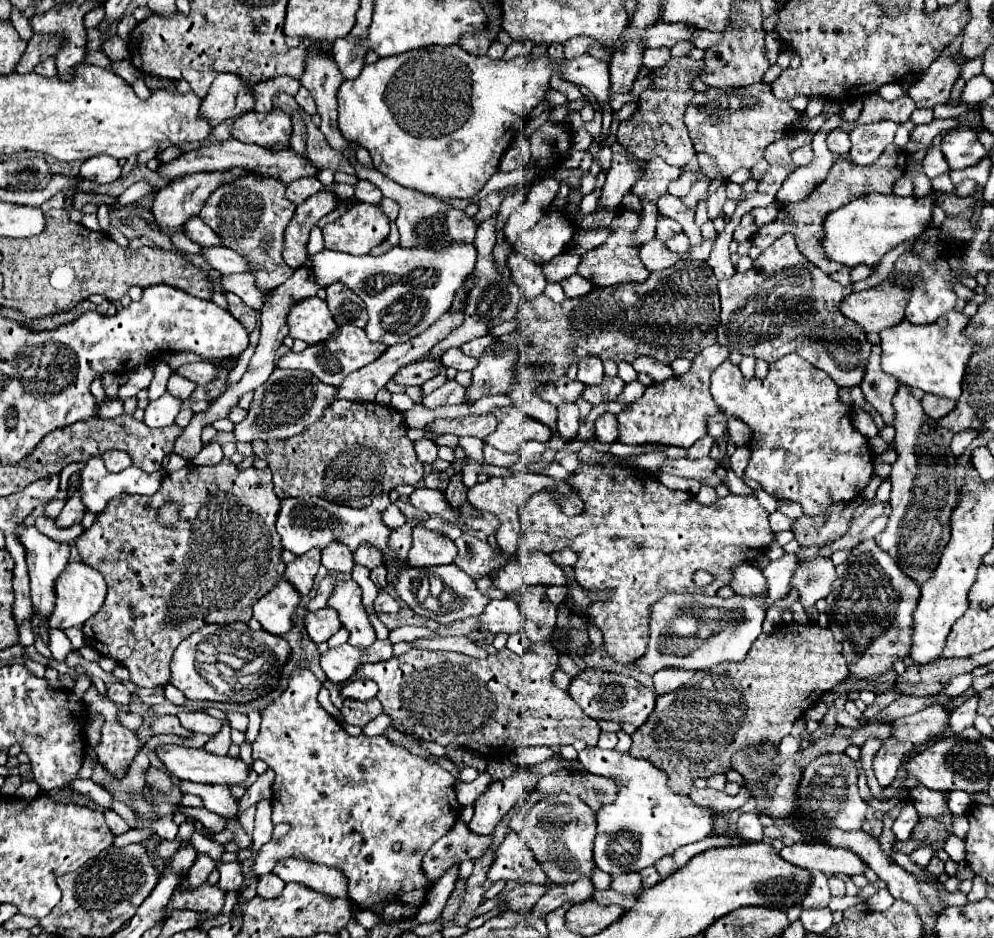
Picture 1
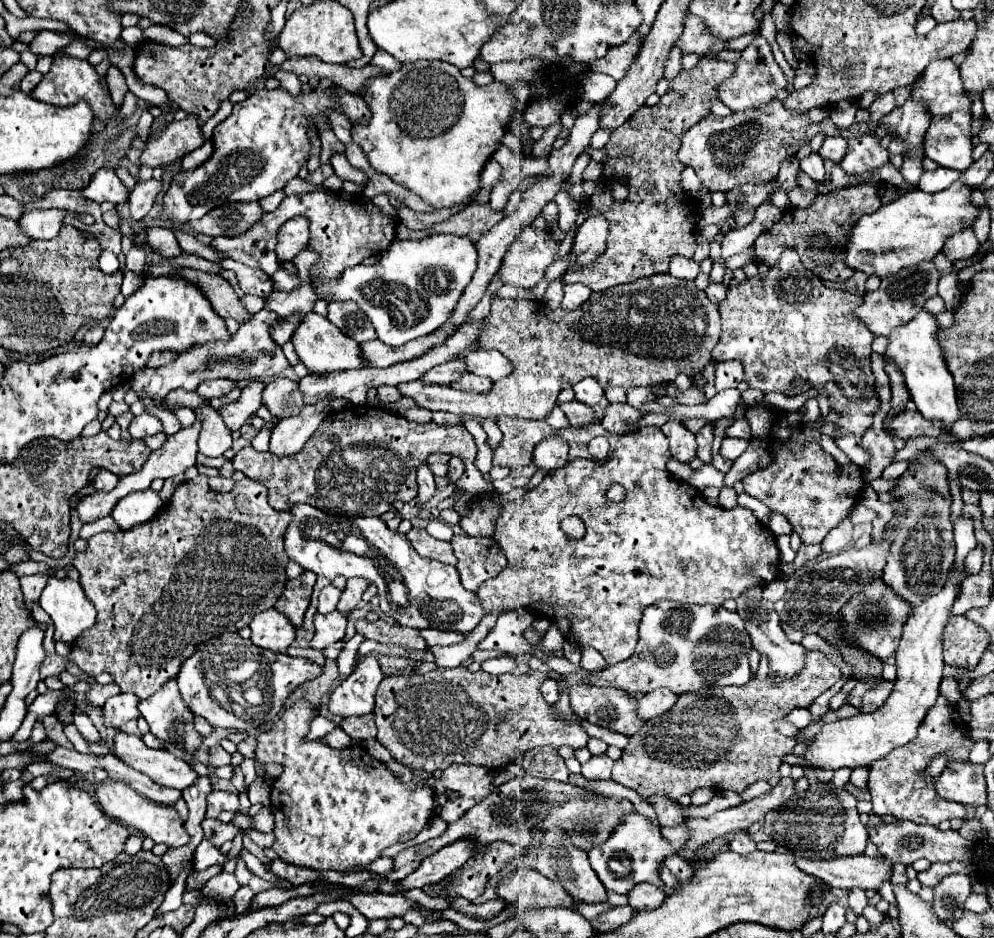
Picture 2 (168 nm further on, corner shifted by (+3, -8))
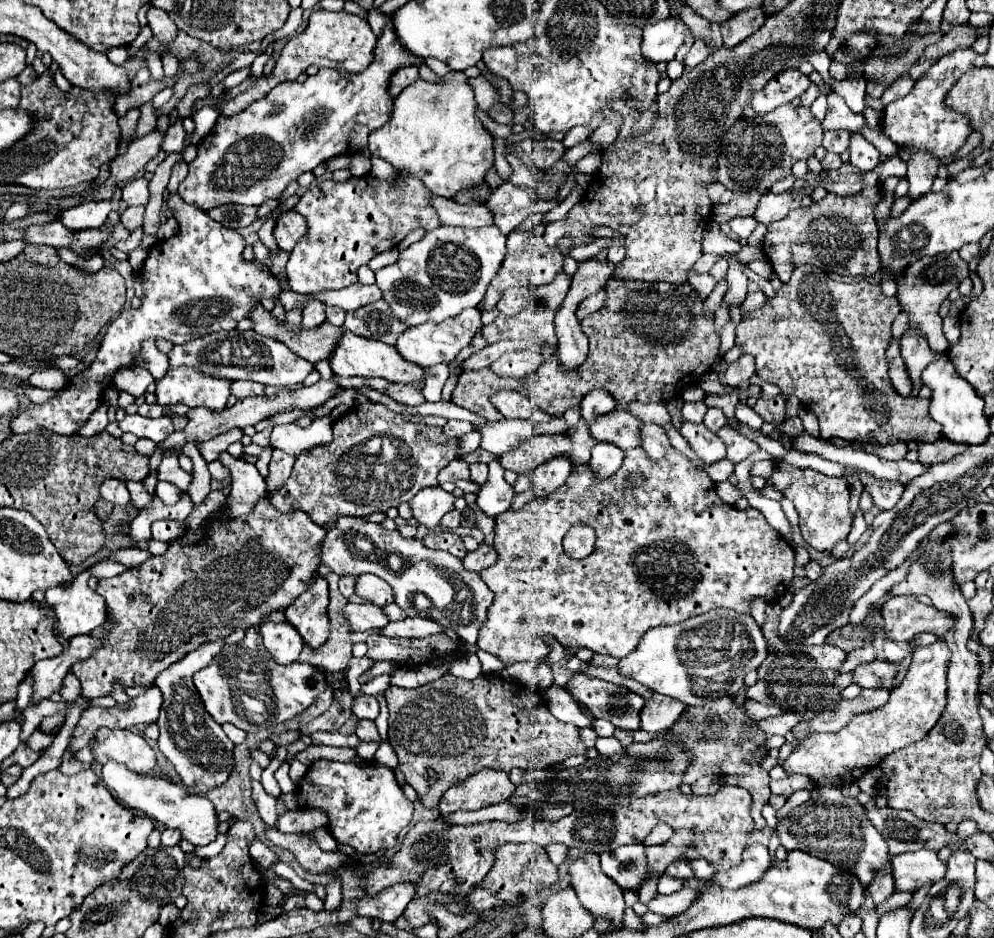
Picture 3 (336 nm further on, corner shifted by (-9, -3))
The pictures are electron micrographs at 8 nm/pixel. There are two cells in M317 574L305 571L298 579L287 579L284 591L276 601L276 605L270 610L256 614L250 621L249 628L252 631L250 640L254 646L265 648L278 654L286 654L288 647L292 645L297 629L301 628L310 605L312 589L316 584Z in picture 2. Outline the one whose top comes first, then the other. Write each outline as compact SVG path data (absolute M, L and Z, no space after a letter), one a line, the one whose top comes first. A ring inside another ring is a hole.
M305 571L298 579L287 579L284 591L276 601L274 608L284 614L294 628L299 629L303 625L316 577L317 574Z
M274 607L256 614L250 621L249 628L252 631L250 640L254 646L278 654L286 654L297 634L297 628Z

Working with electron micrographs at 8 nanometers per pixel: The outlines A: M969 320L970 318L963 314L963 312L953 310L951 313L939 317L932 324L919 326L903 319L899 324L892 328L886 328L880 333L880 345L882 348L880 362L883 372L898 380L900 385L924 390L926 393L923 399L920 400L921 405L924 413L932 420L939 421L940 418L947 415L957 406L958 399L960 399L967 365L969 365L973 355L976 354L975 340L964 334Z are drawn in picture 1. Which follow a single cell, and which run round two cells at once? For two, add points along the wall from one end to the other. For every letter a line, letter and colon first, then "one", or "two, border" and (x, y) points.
A: two, border (926, 393), (929, 392), (936, 396), (957, 399)

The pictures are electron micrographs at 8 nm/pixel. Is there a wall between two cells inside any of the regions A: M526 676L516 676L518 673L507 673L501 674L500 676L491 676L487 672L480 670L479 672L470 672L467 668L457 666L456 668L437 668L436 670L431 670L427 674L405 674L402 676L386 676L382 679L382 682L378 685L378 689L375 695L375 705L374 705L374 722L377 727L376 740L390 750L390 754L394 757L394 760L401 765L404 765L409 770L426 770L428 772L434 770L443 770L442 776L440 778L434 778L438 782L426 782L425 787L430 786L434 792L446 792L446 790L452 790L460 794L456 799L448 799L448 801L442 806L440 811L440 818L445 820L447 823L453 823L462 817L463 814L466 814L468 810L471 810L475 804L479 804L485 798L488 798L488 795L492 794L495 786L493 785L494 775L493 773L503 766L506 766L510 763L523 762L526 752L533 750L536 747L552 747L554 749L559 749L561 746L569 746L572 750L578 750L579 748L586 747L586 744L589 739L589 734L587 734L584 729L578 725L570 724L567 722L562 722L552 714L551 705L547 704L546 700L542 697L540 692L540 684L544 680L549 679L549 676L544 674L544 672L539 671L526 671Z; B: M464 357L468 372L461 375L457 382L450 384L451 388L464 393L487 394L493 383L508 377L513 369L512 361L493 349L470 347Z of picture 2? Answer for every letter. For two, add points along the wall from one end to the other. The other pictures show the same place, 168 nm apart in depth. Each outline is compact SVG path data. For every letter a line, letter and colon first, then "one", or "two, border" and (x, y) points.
A: two, border (443, 770), (451, 763), (472, 763), (482, 765), (493, 772)
B: two, border (468, 371), (487, 377), (493, 382)

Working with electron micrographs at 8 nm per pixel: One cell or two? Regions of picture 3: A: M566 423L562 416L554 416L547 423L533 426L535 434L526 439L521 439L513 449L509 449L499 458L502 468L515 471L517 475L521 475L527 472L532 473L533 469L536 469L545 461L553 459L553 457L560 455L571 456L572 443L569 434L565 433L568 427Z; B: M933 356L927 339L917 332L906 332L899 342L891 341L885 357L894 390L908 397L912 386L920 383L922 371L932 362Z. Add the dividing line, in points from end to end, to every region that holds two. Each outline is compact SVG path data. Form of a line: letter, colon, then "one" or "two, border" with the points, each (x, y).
A: two, border (564, 432), (549, 434), (535, 434)
B: two, border (899, 342), (900, 356), (913, 385)

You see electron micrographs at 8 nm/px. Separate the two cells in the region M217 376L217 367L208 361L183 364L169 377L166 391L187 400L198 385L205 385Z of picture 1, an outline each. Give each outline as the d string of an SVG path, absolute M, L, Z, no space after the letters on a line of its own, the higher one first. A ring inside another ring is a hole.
M200 361L183 364L175 370L175 373L182 376L182 378L195 382L195 384L205 385L217 376L217 367L212 362Z
M172 372L171 376L169 377L166 391L177 394L178 398L184 401L191 396L192 392L195 391L197 386L198 384L195 384L195 382L191 382L191 380L182 378L182 376L179 376L179 374Z

